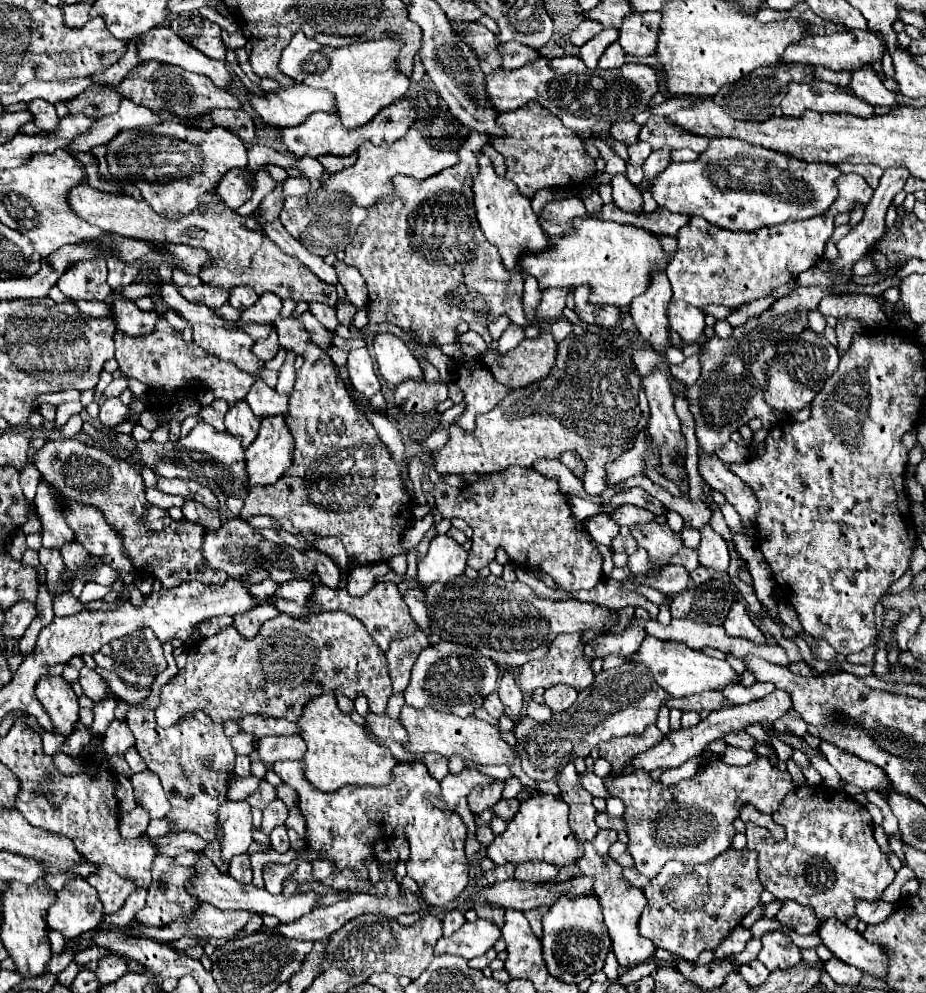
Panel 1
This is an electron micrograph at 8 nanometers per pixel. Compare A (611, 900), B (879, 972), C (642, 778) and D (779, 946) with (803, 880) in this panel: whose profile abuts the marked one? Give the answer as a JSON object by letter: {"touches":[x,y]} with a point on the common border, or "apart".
{"A":"apart","B":{"touches":[834,918]},"C":{"touches":[781,802]},"D":"apart"}

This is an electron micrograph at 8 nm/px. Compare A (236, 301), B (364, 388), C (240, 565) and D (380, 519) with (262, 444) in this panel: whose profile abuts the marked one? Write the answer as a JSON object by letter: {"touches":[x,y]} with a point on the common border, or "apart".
{"A":"apart","B":"apart","C":"apart","D":{"touches":[291,452]}}

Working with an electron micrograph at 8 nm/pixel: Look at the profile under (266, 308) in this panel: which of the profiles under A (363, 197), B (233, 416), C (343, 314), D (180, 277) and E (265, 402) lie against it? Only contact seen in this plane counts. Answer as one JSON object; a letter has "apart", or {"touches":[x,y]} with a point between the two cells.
{"A":"apart","B":"apart","C":"apart","D":"apart","E":"apart"}

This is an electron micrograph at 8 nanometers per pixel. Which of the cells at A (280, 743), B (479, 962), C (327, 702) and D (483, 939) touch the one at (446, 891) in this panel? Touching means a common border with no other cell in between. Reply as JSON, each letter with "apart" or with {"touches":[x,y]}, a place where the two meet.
{"A":{"touches":[286,759]},"B":"apart","C":{"touches":[346,785]},"D":"apart"}

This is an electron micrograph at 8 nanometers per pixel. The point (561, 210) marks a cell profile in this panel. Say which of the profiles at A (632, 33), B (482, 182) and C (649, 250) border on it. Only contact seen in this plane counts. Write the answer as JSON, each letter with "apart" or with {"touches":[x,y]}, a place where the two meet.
{"A":"apart","B":{"touches":[541,226]},"C":{"touches":[570,227]}}

